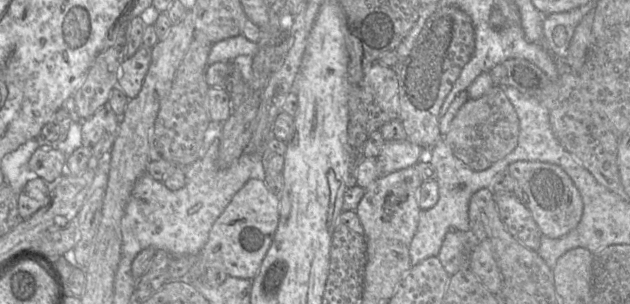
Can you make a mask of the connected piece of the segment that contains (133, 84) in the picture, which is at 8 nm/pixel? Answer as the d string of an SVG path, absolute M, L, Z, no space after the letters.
M140 47L132 56L125 58L121 64L118 86L130 99L135 98L142 87L151 62L151 49Z

